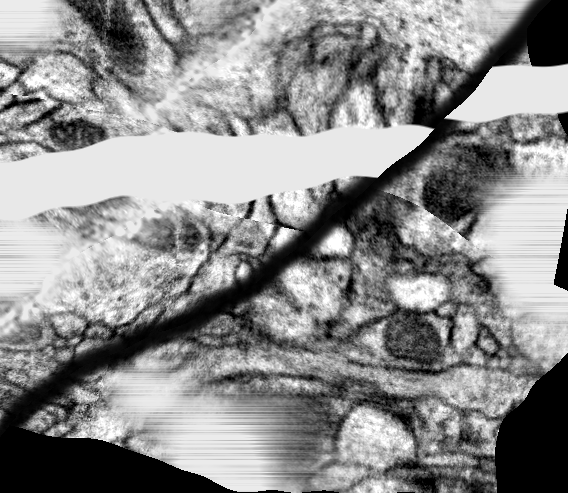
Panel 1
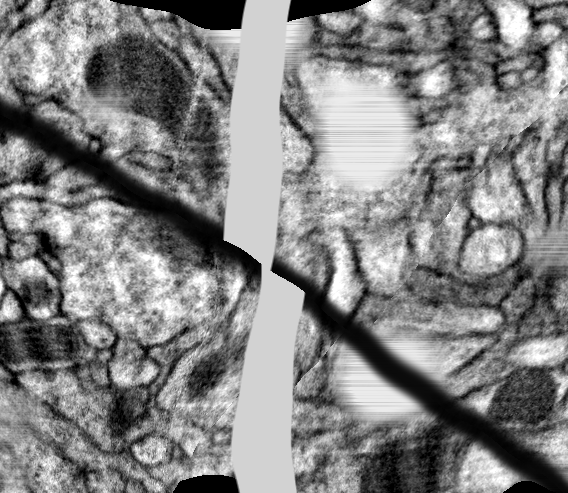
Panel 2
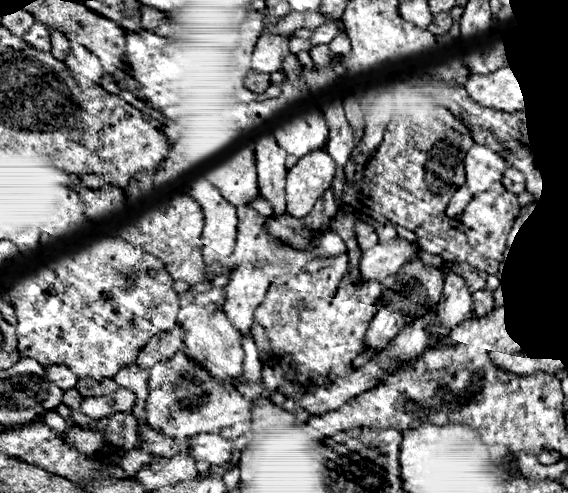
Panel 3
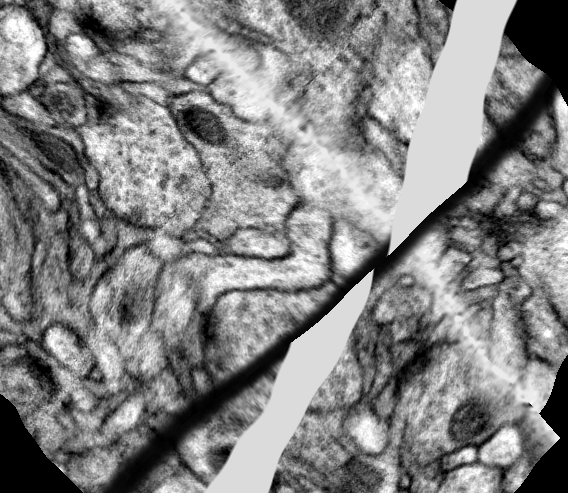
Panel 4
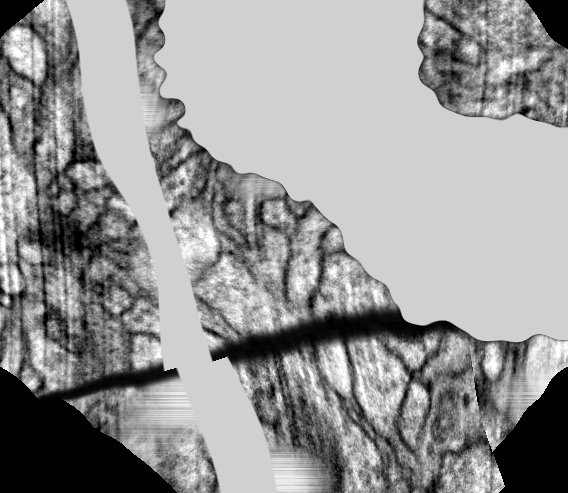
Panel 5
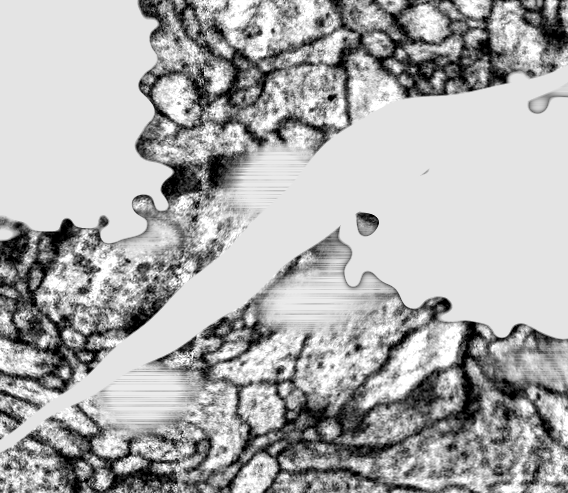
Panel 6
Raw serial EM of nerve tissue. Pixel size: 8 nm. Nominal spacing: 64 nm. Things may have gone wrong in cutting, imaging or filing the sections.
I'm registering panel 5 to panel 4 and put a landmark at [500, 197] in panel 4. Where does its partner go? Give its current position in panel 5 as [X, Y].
[85, 274]

